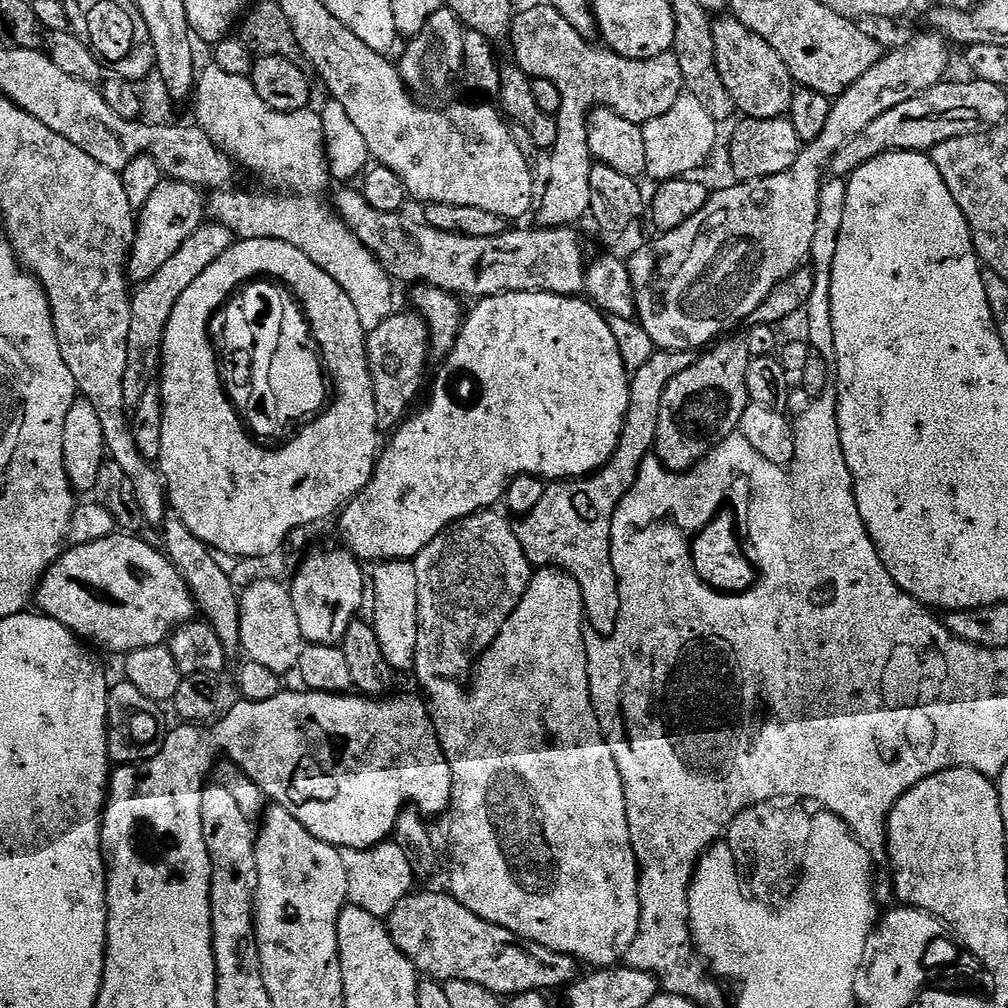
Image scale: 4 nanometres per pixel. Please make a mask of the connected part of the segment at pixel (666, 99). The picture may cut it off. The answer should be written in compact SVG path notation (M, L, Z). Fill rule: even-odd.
M540 2L537 8L528 8L525 12L517 11L512 17L512 30L510 33L510 45L512 44L512 52L516 55L514 60L515 67L521 68L529 78L548 79L558 88L561 94L561 110L554 117L556 122L556 140L553 142L548 160L548 185L544 188L544 197L539 197L538 212L540 208L539 223L545 228L567 228L575 225L575 220L580 220L583 216L589 215L588 207L590 206L590 170L594 163L590 150L588 149L588 113L594 108L607 108L608 111L626 116L636 121L637 124L643 126L646 122L650 122L654 118L658 118L662 114L666 114L666 110L670 110L670 106L674 106L674 102L678 102L678 98L684 92L684 79L682 78L682 68L678 66L678 58L673 51L658 54L658 58L646 58L645 60L631 60L625 56L619 56L617 52L610 52L603 47L591 48L591 43L586 42L585 37L578 34L576 30L564 18L562 14L555 12L547 2Z

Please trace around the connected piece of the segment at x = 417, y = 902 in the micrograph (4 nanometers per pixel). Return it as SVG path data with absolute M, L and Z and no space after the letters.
M444 890L413 891L392 907L386 927L394 946L429 981L474 982L474 986L482 986L495 996L511 998L546 988L564 990L578 979L578 964L571 956L522 940L510 930L478 918Z

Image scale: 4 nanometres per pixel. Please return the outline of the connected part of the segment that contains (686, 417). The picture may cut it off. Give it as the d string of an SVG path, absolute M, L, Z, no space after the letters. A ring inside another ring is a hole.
M732 338L713 343L700 354L705 356L697 355L691 366L682 370L682 374L666 386L666 394L662 394L654 454L669 472L688 472L692 469L708 455L711 448L739 429L742 414L748 409L748 344L744 340L728 339Z

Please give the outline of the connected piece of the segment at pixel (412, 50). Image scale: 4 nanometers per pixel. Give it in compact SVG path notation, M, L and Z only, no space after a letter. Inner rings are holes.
M446 6L438 10L422 26L417 36L407 41L408 49L398 59L400 77L405 87L417 98L423 96L444 96L452 88L452 79L464 67L464 34L465 27Z

